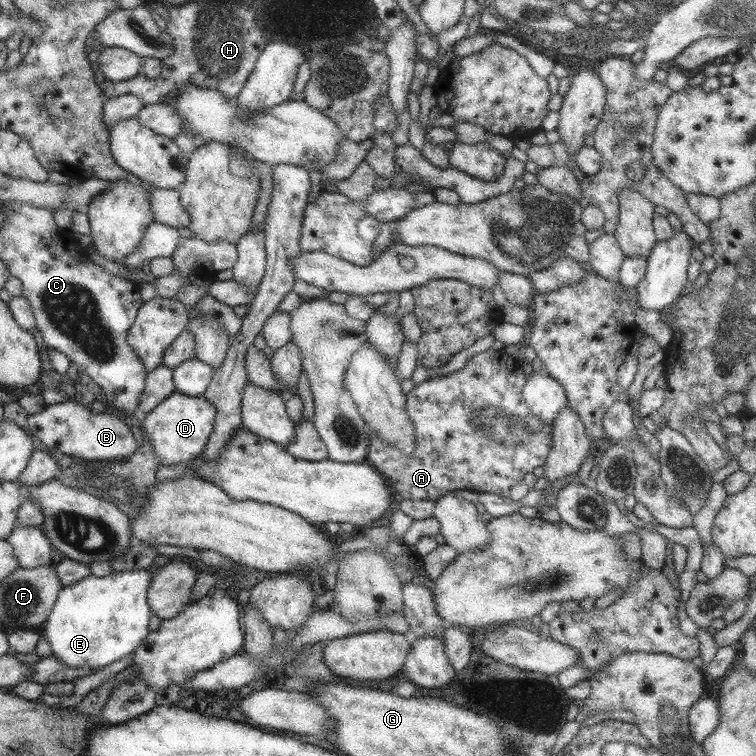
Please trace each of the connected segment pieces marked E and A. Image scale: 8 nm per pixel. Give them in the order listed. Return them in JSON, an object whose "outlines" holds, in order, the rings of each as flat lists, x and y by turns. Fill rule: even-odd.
{"outlines":[[[145,569,123,572,111,570,105,576,90,575,74,582,73,585,61,588,54,609,51,610,50,616,46,618,46,625,40,631,50,644,52,655,67,666,95,670,133,653,139,645,145,643,149,632,147,624,150,605,146,602,146,594,150,588,150,579,151,576]],[[491,348,479,352,467,358,463,368,452,374,428,377,406,394,407,419,415,428,413,454,403,455,397,447,384,445,383,440,369,431,370,446,365,460,391,481,392,490,400,499,434,501,447,491,463,489,507,498,511,486,521,483,527,472,537,466,544,467,545,458,553,448,551,429,545,430,539,424,522,399,525,382,517,359]]]}

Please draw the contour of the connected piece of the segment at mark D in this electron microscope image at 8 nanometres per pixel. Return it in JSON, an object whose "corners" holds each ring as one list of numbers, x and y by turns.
{"corners":[[179,392,172,393,151,412,140,416,142,431,153,447,160,465,189,463,199,456,210,439,217,415,214,404,207,402,203,395,191,398]]}

